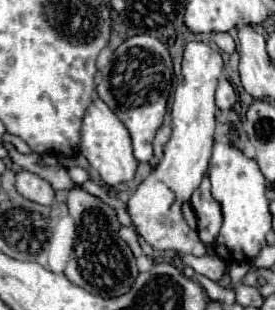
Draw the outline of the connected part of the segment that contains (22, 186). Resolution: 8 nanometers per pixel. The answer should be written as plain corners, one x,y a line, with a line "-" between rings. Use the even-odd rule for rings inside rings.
29,171
17,173
17,191
25,199
41,203
41,205
53,205
53,201
55,201
53,187
45,179
41,179
39,175
29,173

